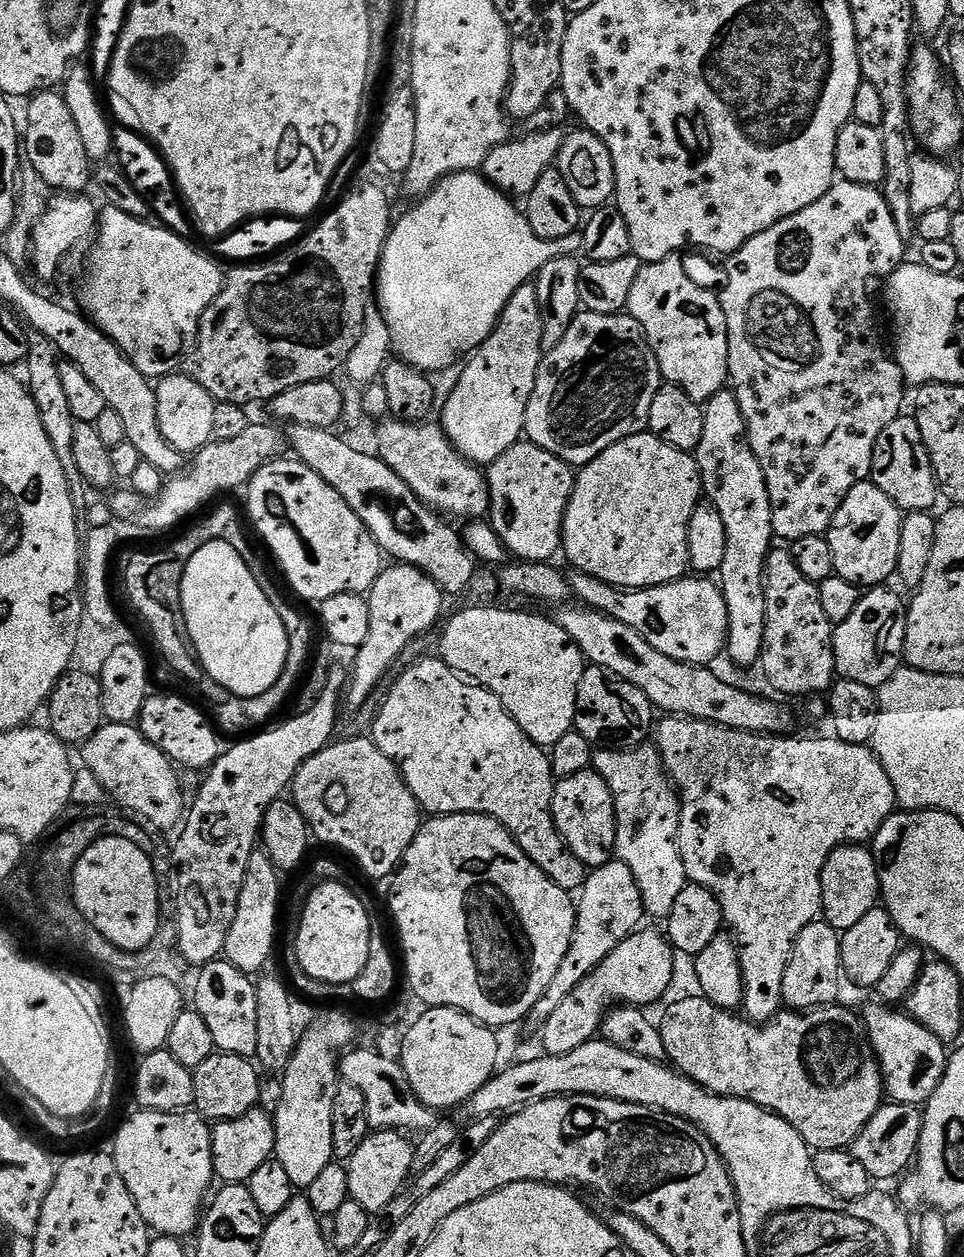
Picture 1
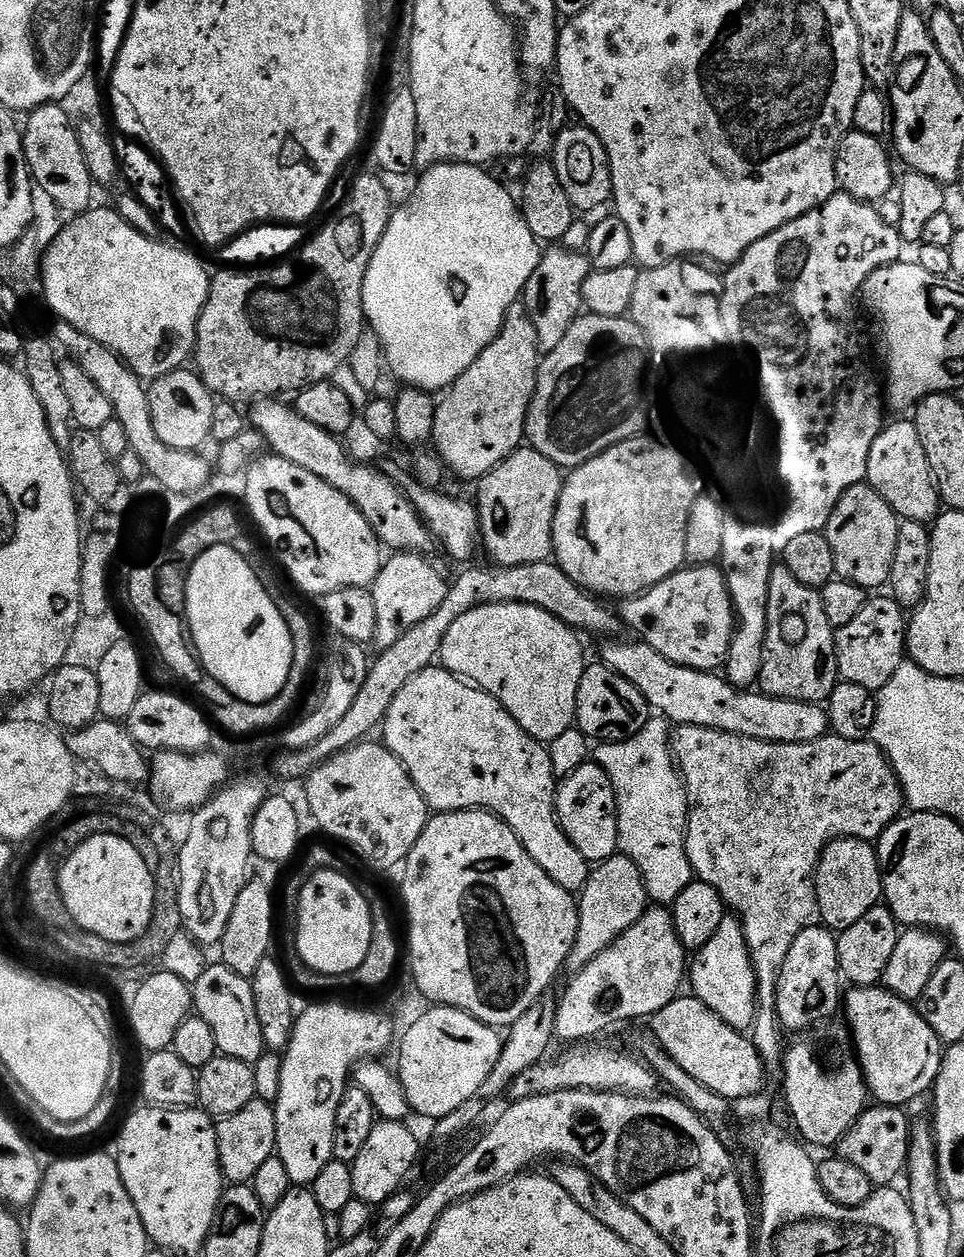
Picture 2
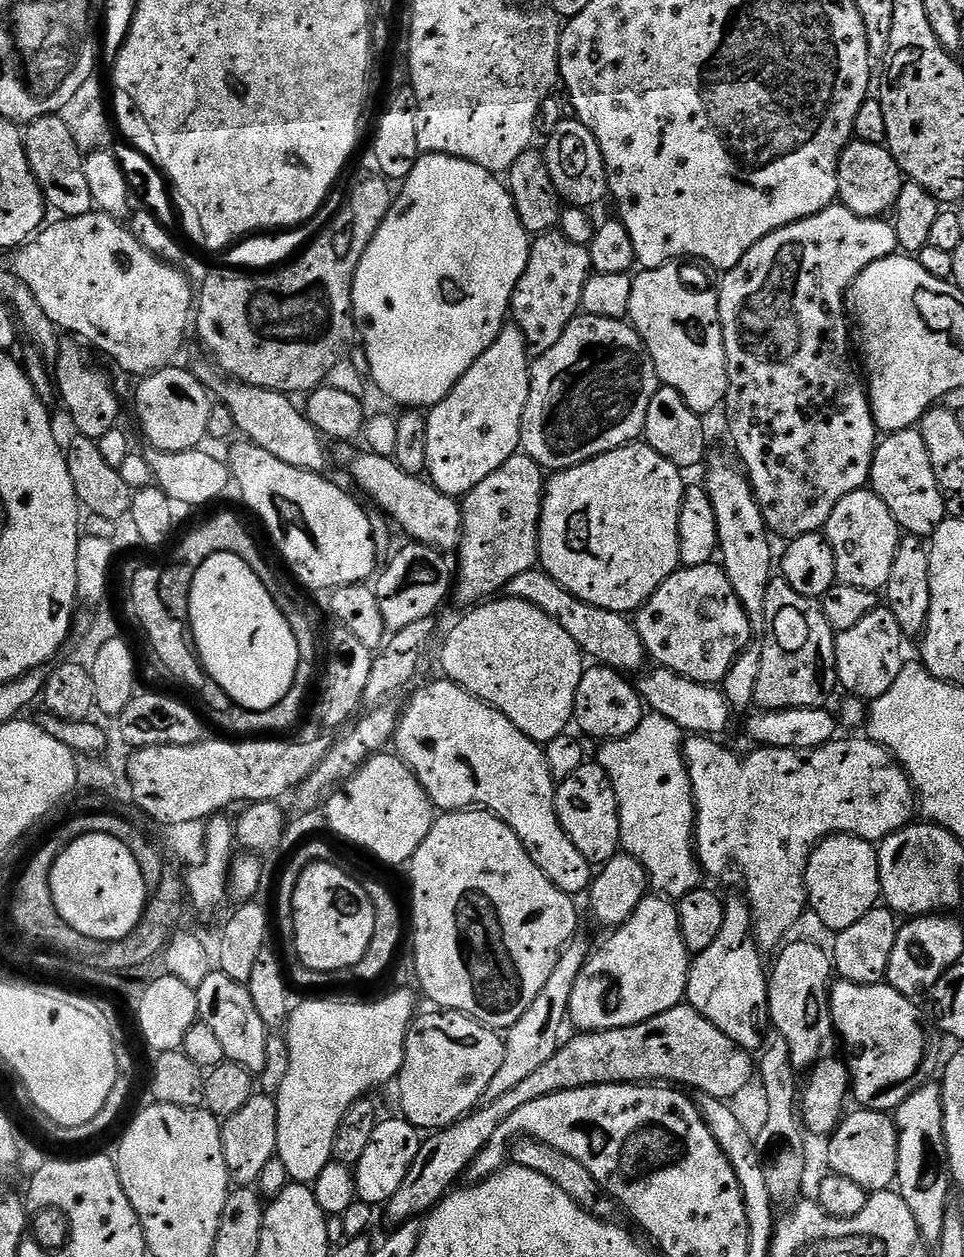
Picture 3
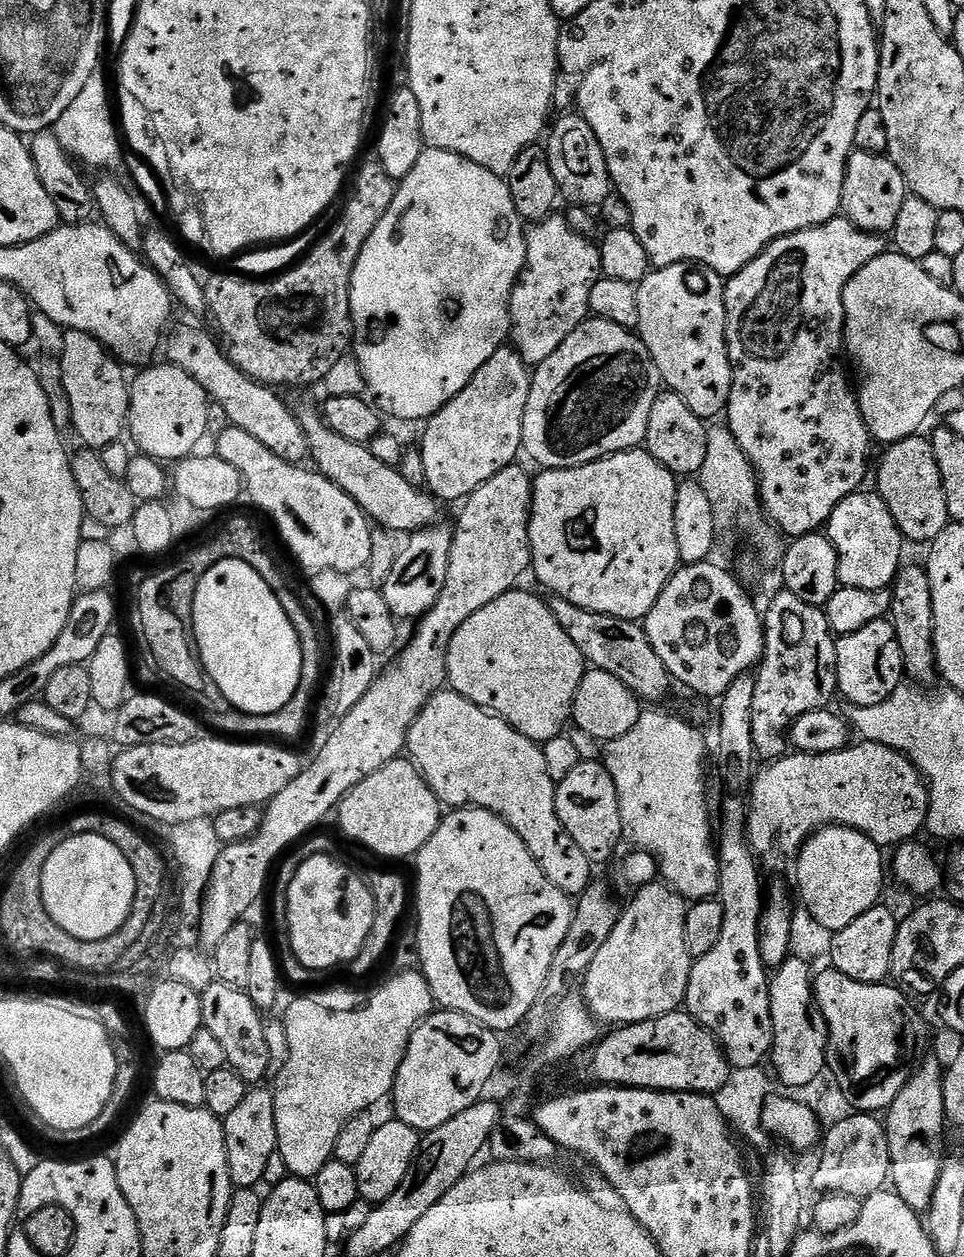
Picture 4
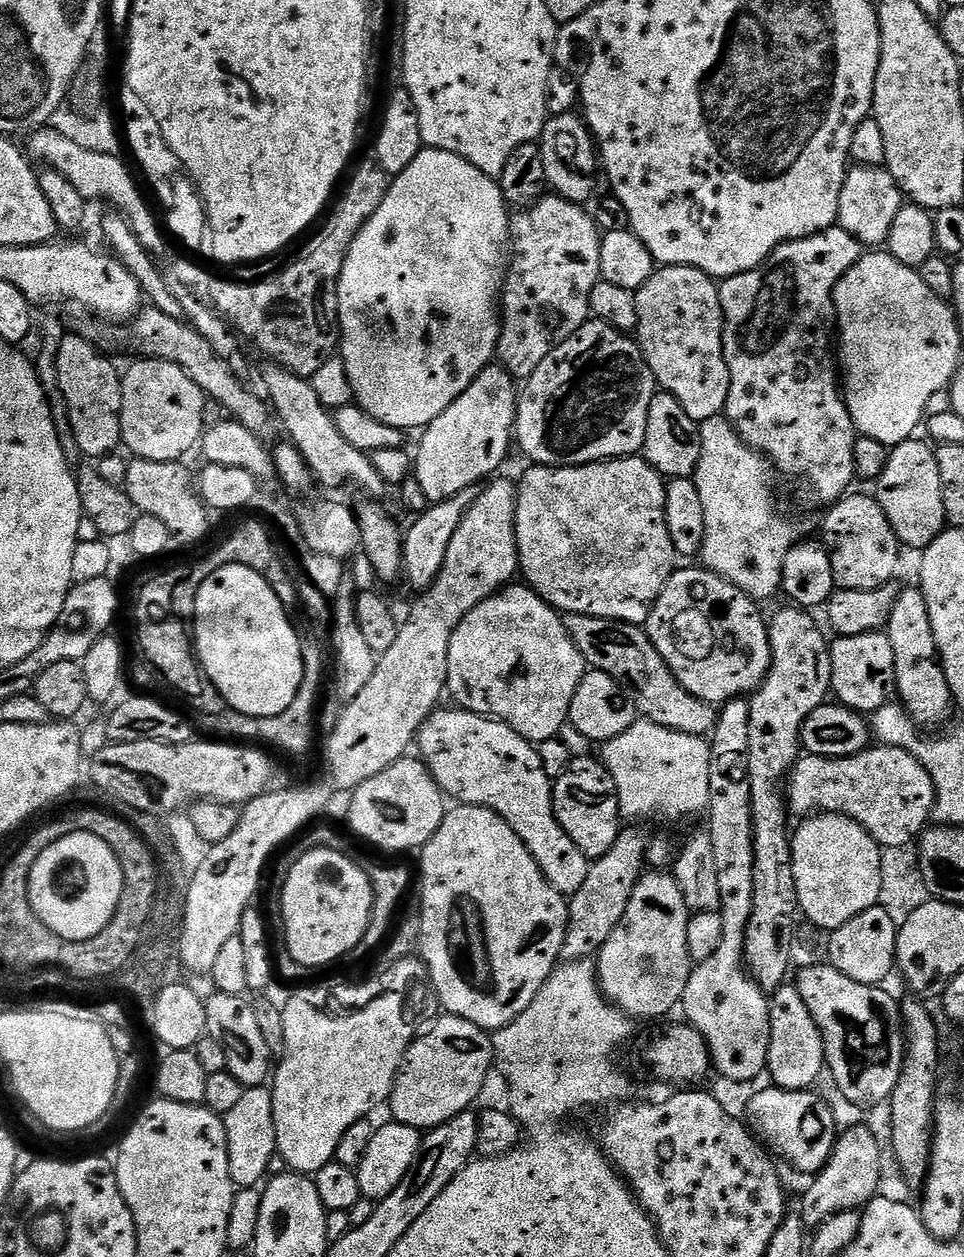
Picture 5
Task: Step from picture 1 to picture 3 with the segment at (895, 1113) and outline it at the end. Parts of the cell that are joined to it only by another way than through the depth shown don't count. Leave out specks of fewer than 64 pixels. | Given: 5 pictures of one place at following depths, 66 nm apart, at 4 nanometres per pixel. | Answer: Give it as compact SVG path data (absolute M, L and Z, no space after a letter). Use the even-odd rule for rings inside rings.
M857 1107L855 1111L849 1111L841 1119L835 1132L827 1137L828 1164L832 1167L829 1169L837 1176L850 1178L850 1182L858 1182L858 1186L862 1186L864 1191L869 1194L887 1192L895 1185L896 1171L898 1170L898 1130L896 1129L896 1121L887 1112L875 1112L869 1108L861 1107Z

